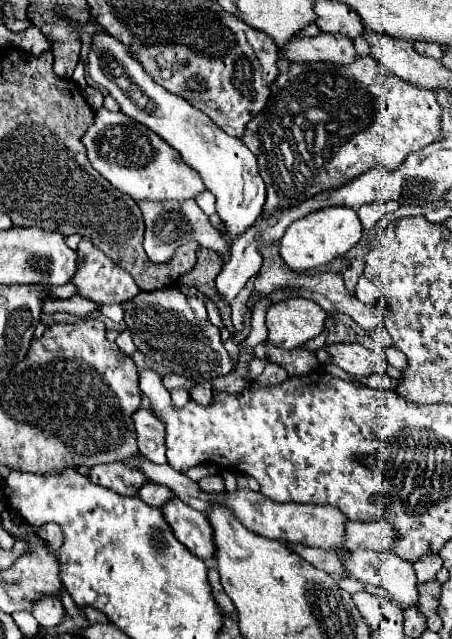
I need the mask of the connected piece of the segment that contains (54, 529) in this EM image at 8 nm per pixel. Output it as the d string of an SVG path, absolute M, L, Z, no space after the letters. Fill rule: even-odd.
M47 523L45 527L41 527L41 537L47 539L47 543L53 551L57 551L63 545L63 531L57 523Z

